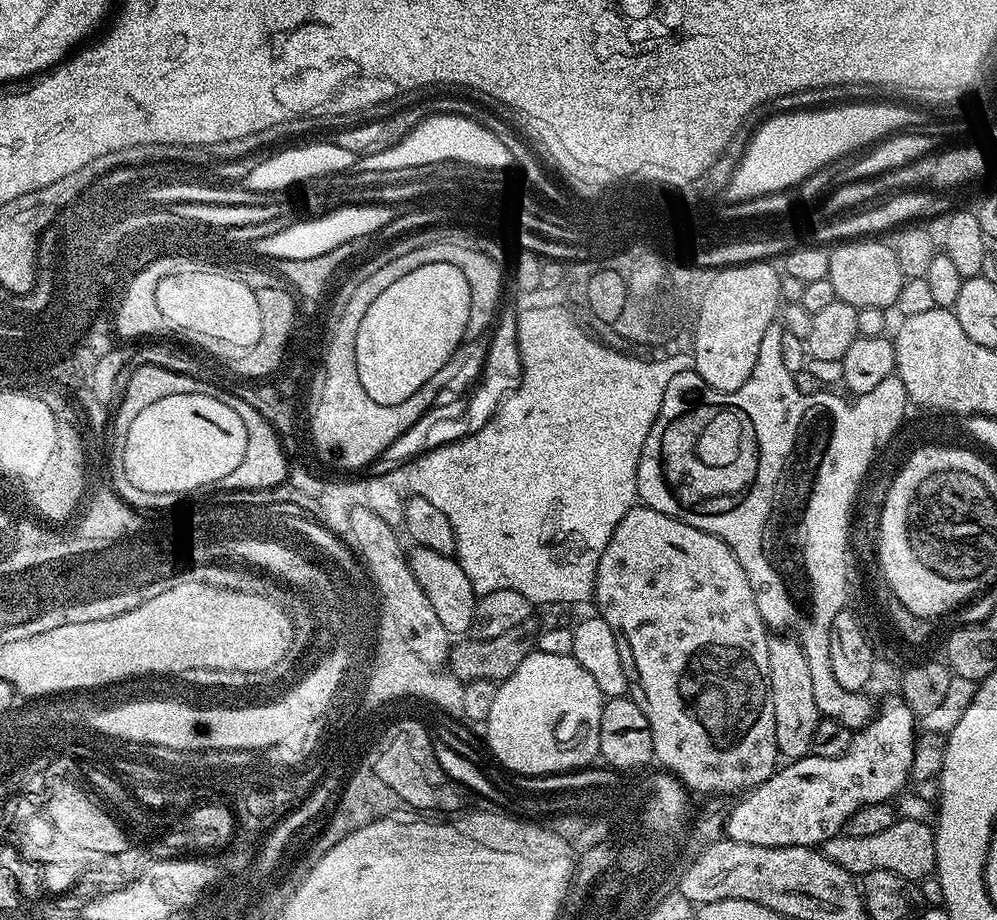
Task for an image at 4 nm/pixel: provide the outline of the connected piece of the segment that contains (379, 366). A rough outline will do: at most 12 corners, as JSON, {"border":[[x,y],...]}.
{"border":[[424,262],[370,303],[362,390],[406,402],[465,343],[470,286]]}

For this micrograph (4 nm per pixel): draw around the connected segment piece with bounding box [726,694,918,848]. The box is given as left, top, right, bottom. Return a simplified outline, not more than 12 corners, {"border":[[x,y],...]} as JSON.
{"border":[[900,694],[838,758],[785,763],[727,813],[746,846],[816,848],[909,783]]}

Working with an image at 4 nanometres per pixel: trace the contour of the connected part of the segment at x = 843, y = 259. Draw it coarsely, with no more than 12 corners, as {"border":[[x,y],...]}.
{"border":[[891,243],[831,249],[828,281],[855,308],[895,305],[905,276]]}

